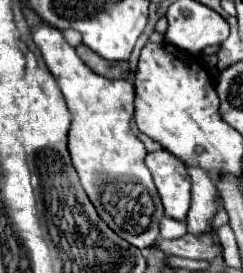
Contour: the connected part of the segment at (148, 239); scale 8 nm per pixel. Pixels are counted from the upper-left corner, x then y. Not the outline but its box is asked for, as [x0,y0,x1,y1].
[31,24,165,248]

